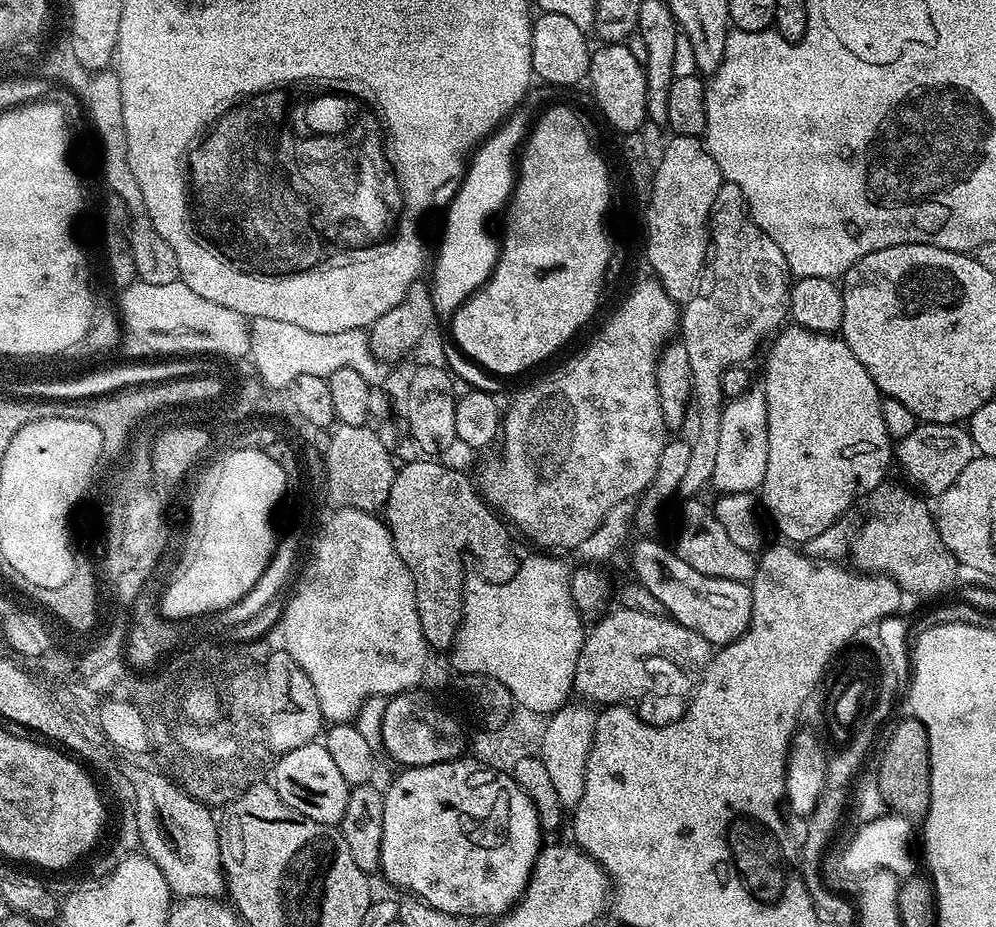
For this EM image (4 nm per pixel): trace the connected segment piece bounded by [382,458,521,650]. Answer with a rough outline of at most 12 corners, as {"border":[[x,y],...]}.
{"border":[[436,458],[396,468],[382,516],[428,647],[464,613],[464,551],[517,572],[501,517]]}

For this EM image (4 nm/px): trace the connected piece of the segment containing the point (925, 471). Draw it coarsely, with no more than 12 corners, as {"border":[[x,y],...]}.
{"border":[[919,423],[896,460],[934,498],[975,455],[960,424]]}

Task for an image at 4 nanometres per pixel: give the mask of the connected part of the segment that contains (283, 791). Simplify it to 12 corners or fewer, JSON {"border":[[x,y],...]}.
{"border":[[323,743],[275,757],[286,806],[339,825],[350,786]]}

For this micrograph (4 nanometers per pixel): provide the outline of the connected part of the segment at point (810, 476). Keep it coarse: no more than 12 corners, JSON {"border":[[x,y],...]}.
{"border":[[777,331],[758,496],[802,546],[894,460],[836,334]]}

